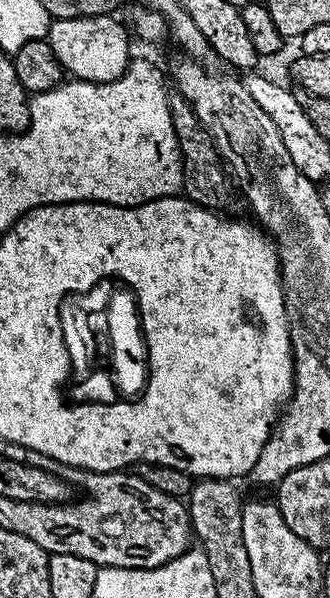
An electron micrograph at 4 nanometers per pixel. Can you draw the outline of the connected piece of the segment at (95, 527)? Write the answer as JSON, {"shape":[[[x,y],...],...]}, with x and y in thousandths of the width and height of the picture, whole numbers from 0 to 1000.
{"shape":[[[270,786],[270,799],[245,799],[245,806],[258,806],[258,813],[270,813],[270,826],[282,826],[282,833],[270,833],[270,839],[245,846],[245,880],[148,880],[148,906],[124,906],[118,911],[148,928],[248,930],[300,950],[330,946],[388,953],[464,953],[576,918],[585,906],[582,880],[570,848],[552,834],[461,816],[458,809],[445,809],[412,791],[379,786],[336,791]]]}

